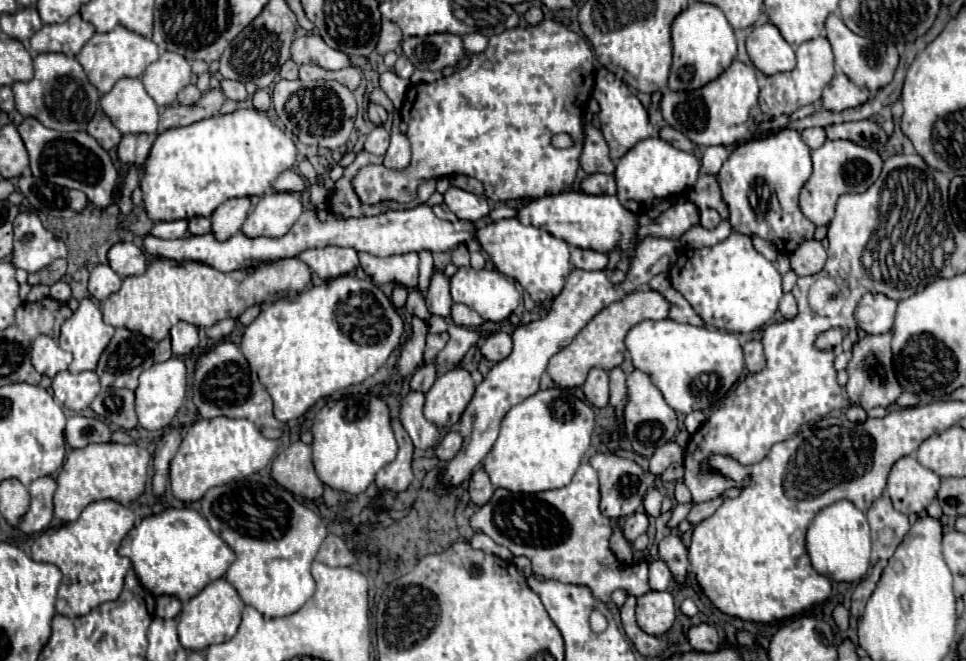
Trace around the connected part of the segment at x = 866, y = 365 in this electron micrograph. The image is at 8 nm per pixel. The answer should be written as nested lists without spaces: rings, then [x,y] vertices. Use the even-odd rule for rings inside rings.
[[[886,332],[886,334],[878,334],[878,336],[864,336],[862,340],[858,340],[852,346],[852,360],[846,368],[848,370],[846,392],[850,396],[850,402],[864,410],[870,410],[876,406],[888,408],[902,394],[902,388],[898,384],[898,378],[896,378],[896,372],[892,366],[890,340],[892,340],[892,332]]]

